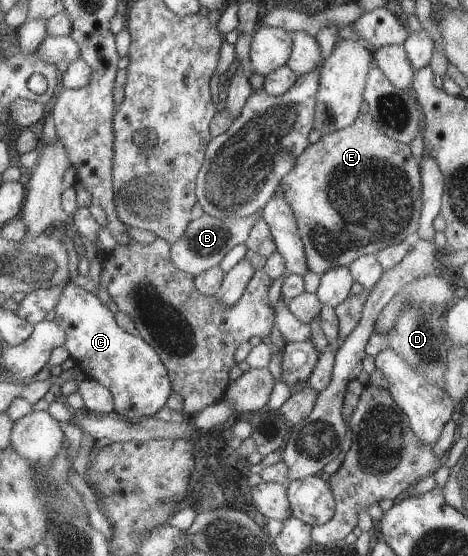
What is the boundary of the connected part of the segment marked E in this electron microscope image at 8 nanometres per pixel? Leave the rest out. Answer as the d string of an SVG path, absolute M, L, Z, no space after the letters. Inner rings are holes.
M359 113L351 126L342 128L331 134L322 135L315 143L308 144L305 150L297 156L295 166L291 168L279 182L278 186L283 193L283 198L287 201L287 206L293 212L299 238L301 239L306 266L309 271L322 275L326 270L337 267L347 267L355 258L361 255L376 254L379 250L394 244L399 244L403 240L410 240L414 237L418 229L418 220L421 216L421 174L418 174L417 162L409 146L395 142L381 132L379 124L369 116L369 113Z

